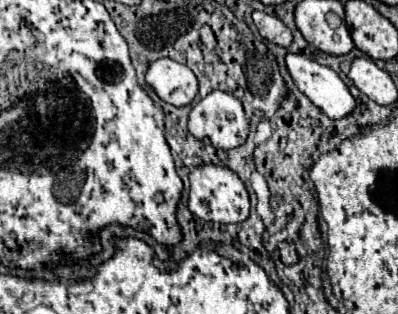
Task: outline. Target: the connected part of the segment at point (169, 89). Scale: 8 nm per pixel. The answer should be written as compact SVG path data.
M160 58L150 64L146 72L146 82L154 92L172 106L188 106L198 94L198 82L194 72L170 58Z

